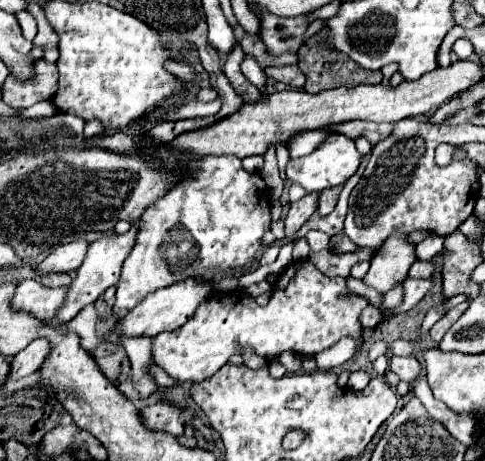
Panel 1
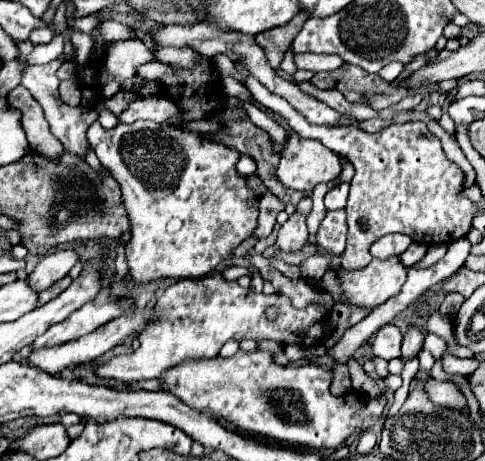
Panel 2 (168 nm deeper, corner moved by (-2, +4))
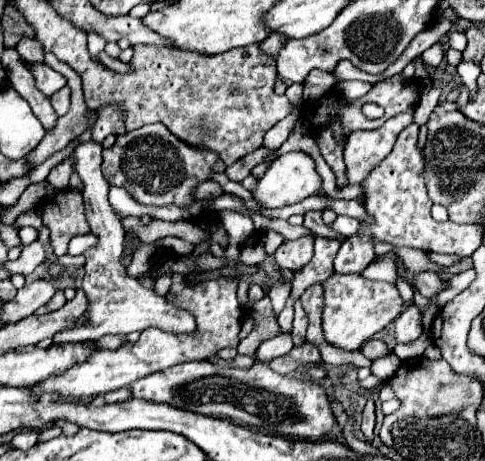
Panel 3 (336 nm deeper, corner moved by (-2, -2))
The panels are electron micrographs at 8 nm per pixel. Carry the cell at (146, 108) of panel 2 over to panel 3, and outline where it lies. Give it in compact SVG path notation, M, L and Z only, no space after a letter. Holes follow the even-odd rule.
M105 105L99 109L99 119L93 127L93 141L95 143L103 143L103 139L107 135L111 135L113 131L117 133L125 133L125 127L123 127L123 119L119 115L121 111L117 111L113 105Z

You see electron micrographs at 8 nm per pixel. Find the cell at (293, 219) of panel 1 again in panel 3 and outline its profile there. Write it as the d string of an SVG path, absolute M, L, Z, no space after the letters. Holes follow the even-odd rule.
M303 237L303 239L297 239L297 241L287 241L275 253L277 265L281 269L289 269L293 273L299 271L301 267L305 267L311 257L313 257L313 239L311 237Z

